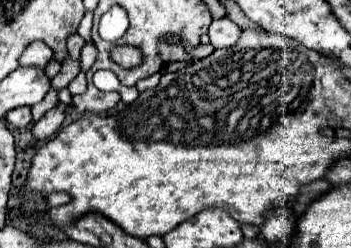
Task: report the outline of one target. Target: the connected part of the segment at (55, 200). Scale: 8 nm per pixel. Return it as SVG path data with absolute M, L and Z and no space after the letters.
M50 193L50 197L46 197L44 203L46 203L46 209L60 207L60 205L70 203L70 195L64 195L64 193Z

